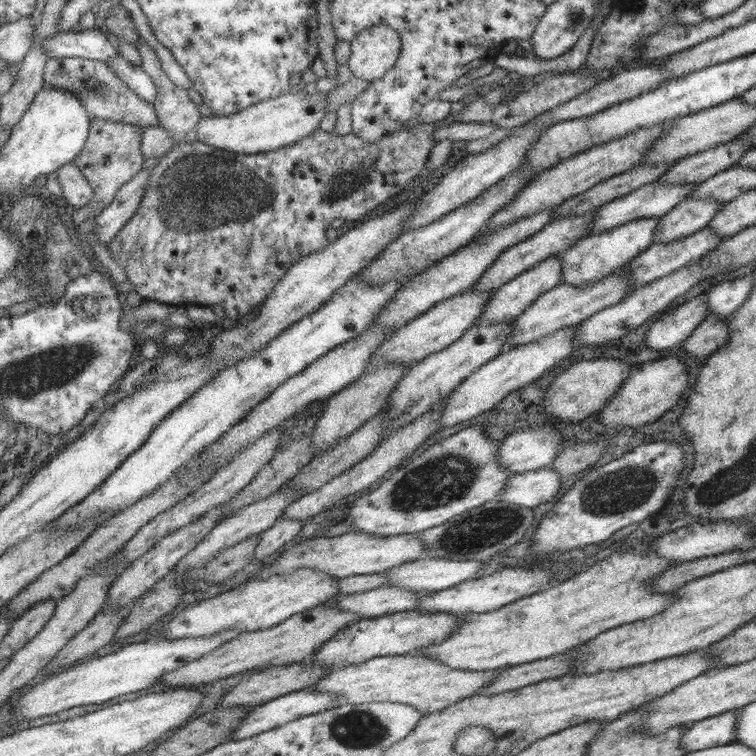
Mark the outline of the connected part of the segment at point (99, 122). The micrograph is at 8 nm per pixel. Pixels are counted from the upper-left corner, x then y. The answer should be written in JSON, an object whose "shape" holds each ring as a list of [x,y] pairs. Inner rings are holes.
{"shape":[[[94,117],[91,128],[91,137],[87,142],[85,152],[77,158],[75,163],[78,167],[82,168],[82,171],[85,171],[85,176],[90,180],[94,189],[96,189],[96,197],[94,197],[94,201],[92,201],[88,207],[75,210],[75,213],[73,214],[74,225],[82,224],[82,222],[86,222],[88,218],[92,218],[95,220],[97,226],[98,218],[100,218],[100,215],[104,214],[104,211],[107,210],[108,206],[113,205],[118,197],[119,190],[126,184],[134,181],[134,178],[137,178],[137,175],[142,172],[144,169],[144,162],[147,160],[144,150],[141,147],[143,145],[143,134],[146,129],[147,127],[138,126],[136,124],[121,123],[110,119]]]}

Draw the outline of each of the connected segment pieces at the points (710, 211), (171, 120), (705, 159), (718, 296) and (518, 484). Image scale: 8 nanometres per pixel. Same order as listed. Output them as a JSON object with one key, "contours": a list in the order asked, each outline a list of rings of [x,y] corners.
{"contours":[[[[712,199],[682,200],[667,215],[662,216],[660,224],[655,226],[653,244],[668,244],[702,230],[722,206],[724,203],[716,203]]],[[[141,38],[140,50],[145,63],[143,67],[156,81],[159,95],[156,99],[161,126],[170,131],[175,141],[184,140],[204,118],[201,106],[190,98],[188,89],[183,89],[172,82],[172,78],[164,72],[162,60],[158,52]]],[[[736,137],[731,142],[681,158],[656,183],[690,185],[705,182],[715,174],[735,166],[735,162],[752,147],[749,142],[739,142]]],[[[750,274],[712,287],[704,294],[709,306],[709,313],[717,314],[723,319],[734,316],[750,296],[754,280],[754,274]]],[[[544,467],[538,470],[514,474],[502,489],[500,500],[518,506],[536,508],[550,502],[562,486],[558,471]]]]}

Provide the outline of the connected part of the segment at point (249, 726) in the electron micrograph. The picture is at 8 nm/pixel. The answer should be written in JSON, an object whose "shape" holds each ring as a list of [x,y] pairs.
{"shape":[[[312,689],[286,694],[276,701],[254,707],[250,717],[236,729],[231,740],[255,737],[306,716],[322,713],[332,709],[337,701],[338,694],[316,692]]]}

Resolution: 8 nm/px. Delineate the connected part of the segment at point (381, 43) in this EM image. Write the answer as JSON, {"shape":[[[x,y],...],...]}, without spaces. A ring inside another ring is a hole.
{"shape":[[[387,24],[367,28],[353,42],[353,55],[349,65],[355,76],[379,81],[392,70],[403,51],[400,32]]]}

